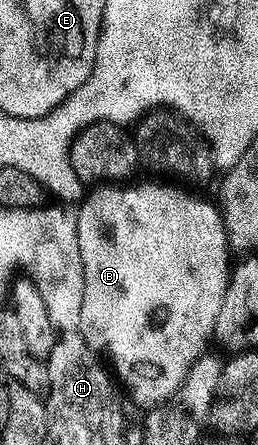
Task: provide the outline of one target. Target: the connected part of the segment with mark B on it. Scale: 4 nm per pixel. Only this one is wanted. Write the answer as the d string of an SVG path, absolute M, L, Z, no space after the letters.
M155 183L159 184L139 184L136 188L123 188L127 186L96 187L92 191L96 192L80 206L79 212L77 211L75 216L77 242L81 250L81 266L85 274L85 294L81 298L81 318L77 331L85 338L85 342L91 349L104 357L107 355L111 359L112 365L110 364L110 367L113 369L118 383L125 389L130 403L132 405L144 404L144 409L147 410L164 404L183 385L183 380L189 374L191 367L198 362L200 356L208 351L207 340L209 344L217 322L217 310L221 310L221 298L225 294L229 275L229 263L227 264L229 245L218 207L212 201L210 204L207 200L198 200L197 197L190 196L187 192L181 192L177 189L180 187L166 188L163 185L166 183Z

